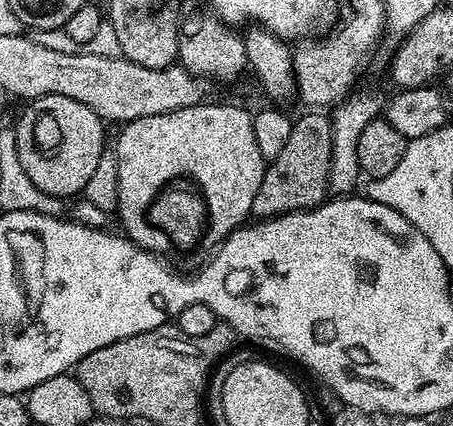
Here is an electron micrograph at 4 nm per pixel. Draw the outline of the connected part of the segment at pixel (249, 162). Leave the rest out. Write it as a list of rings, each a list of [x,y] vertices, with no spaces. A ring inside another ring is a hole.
[[[205,101],[186,109],[158,113],[154,117],[142,117],[133,123],[123,124],[116,139],[116,207],[120,210],[123,234],[144,251],[152,251],[150,229],[144,225],[144,207],[152,195],[160,193],[186,193],[196,197],[202,203],[202,209],[210,209],[214,225],[208,241],[214,241],[215,247],[219,247],[231,231],[243,227],[252,215],[254,197],[258,193],[258,185],[262,185],[266,166],[258,149],[258,140],[254,138],[252,117],[253,112],[244,107]]]

